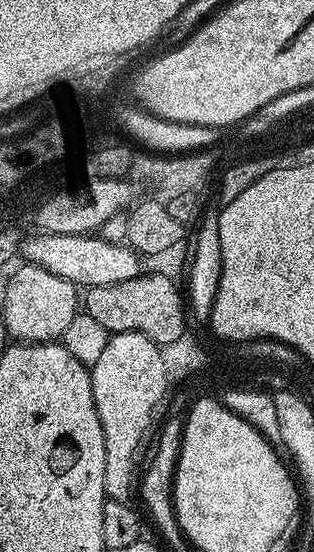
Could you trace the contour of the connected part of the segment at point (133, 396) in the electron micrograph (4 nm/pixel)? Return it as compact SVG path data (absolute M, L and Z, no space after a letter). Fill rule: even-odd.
M111 334L100 360L96 360L90 370L94 407L104 432L106 497L111 502L130 502L133 494L135 497L136 479L140 474L138 449L154 418L154 409L161 404L168 387L162 349L143 334Z

